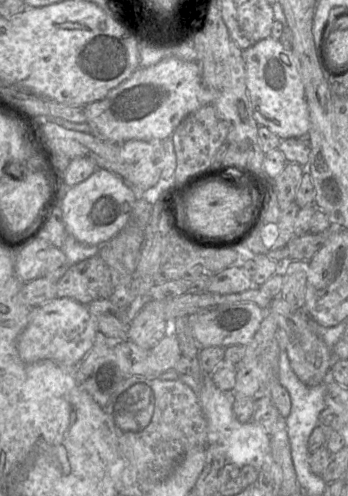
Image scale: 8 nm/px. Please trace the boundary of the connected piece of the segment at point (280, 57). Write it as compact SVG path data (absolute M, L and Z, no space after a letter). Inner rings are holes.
M270 36L243 51L246 88L253 117L258 125L267 127L281 140L306 137L310 128L309 110L298 60L292 50Z

